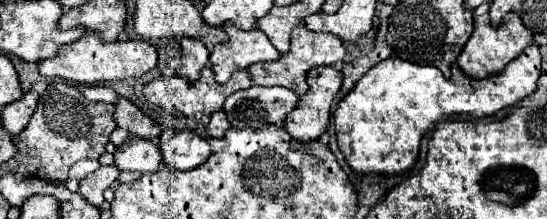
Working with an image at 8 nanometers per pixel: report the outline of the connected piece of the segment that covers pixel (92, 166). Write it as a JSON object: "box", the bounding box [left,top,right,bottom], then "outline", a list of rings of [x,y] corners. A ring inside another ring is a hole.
{"box":[64,159,100,192],"outline":[[[84,159],[78,161],[70,169],[68,178],[66,182],[64,182],[64,186],[70,188],[70,192],[78,192],[80,180],[82,180],[87,174],[94,172],[99,167],[100,163],[98,160]]]}

